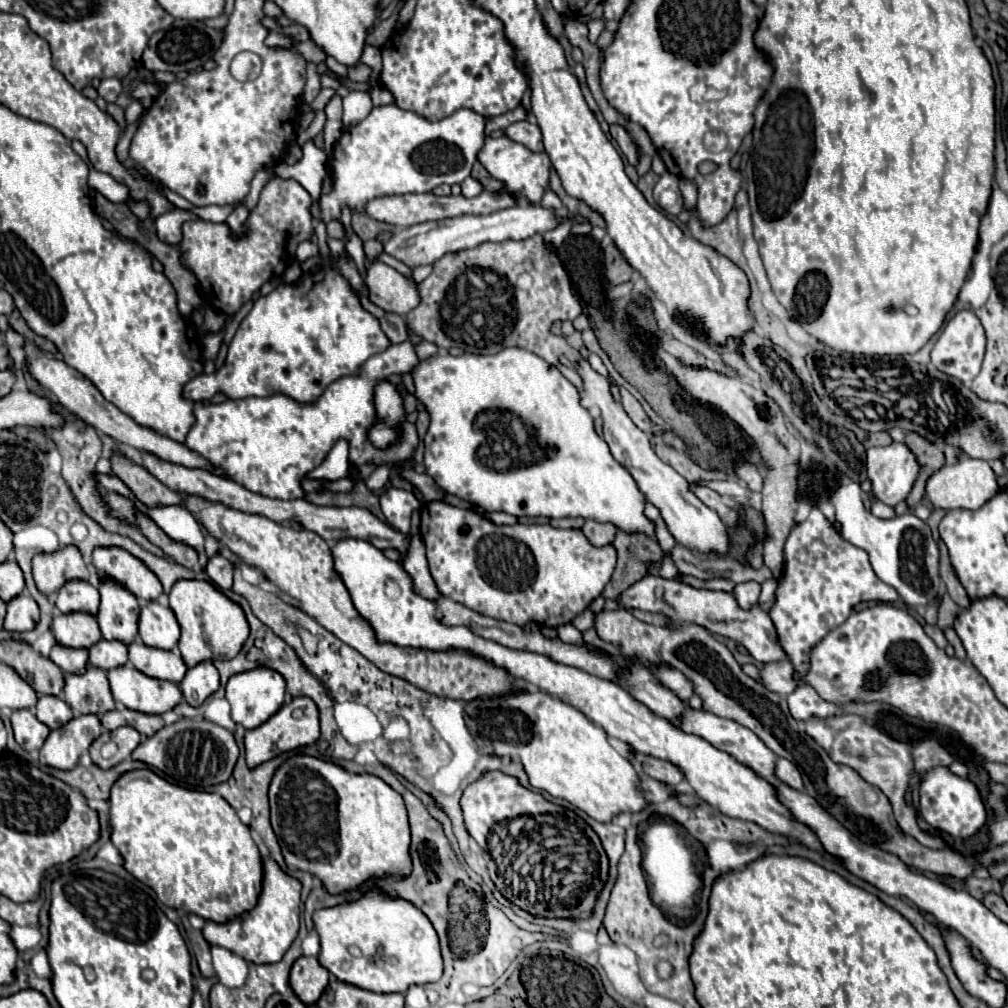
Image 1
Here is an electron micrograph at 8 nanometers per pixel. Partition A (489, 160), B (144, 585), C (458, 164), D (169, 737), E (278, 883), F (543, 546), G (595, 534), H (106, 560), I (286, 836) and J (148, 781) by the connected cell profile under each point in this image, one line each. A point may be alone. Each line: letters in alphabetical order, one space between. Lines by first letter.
A
B H
C
D
E
F
G
I
J

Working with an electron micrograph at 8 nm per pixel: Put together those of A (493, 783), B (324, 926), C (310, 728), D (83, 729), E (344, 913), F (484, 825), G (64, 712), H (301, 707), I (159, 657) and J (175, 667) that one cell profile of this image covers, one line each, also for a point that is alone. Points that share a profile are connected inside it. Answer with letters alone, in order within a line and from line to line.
A F
B E
C H
D
G
I J

